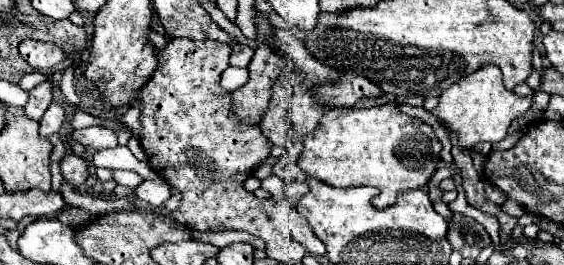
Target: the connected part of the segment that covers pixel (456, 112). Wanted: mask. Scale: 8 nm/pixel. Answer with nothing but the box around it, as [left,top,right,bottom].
[432,64,532,148]

